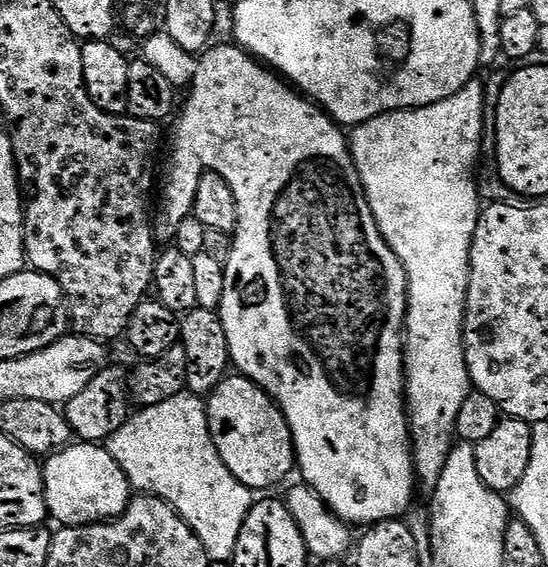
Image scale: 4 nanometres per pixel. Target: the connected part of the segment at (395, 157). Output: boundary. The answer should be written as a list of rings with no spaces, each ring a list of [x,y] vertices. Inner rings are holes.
[[[472,78],[458,93],[446,97],[437,103],[425,107],[411,107],[409,111],[387,111],[385,115],[374,117],[370,121],[359,124],[351,132],[350,150],[360,184],[364,187],[364,196],[374,213],[374,221],[382,233],[382,237],[390,245],[390,249],[398,257],[408,278],[408,312],[404,316],[404,398],[406,414],[412,441],[412,461],[416,465],[416,478],[421,488],[434,489],[438,485],[438,477],[442,477],[442,469],[446,465],[446,457],[452,452],[454,440],[457,438],[456,422],[458,409],[462,409],[462,401],[468,396],[470,380],[466,353],[464,352],[464,306],[468,292],[468,262],[472,238],[480,220],[482,202],[480,191],[476,188],[476,158],[480,155],[480,142],[484,139],[484,87],[479,78]]]

